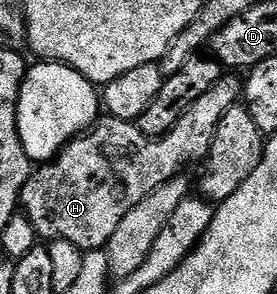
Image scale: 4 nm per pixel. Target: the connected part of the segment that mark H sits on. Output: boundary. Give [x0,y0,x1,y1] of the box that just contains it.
[19,73,243,253]

